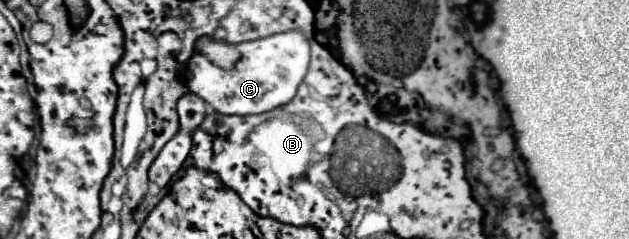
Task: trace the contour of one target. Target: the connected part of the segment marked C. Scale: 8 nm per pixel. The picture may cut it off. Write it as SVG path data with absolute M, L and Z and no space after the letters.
M294 30L232 46L240 50L242 58L230 70L218 68L216 62L210 62L204 54L198 54L195 48L184 76L188 90L204 98L216 112L238 116L274 110L296 96L296 88L304 80L310 62L310 42L302 32Z

